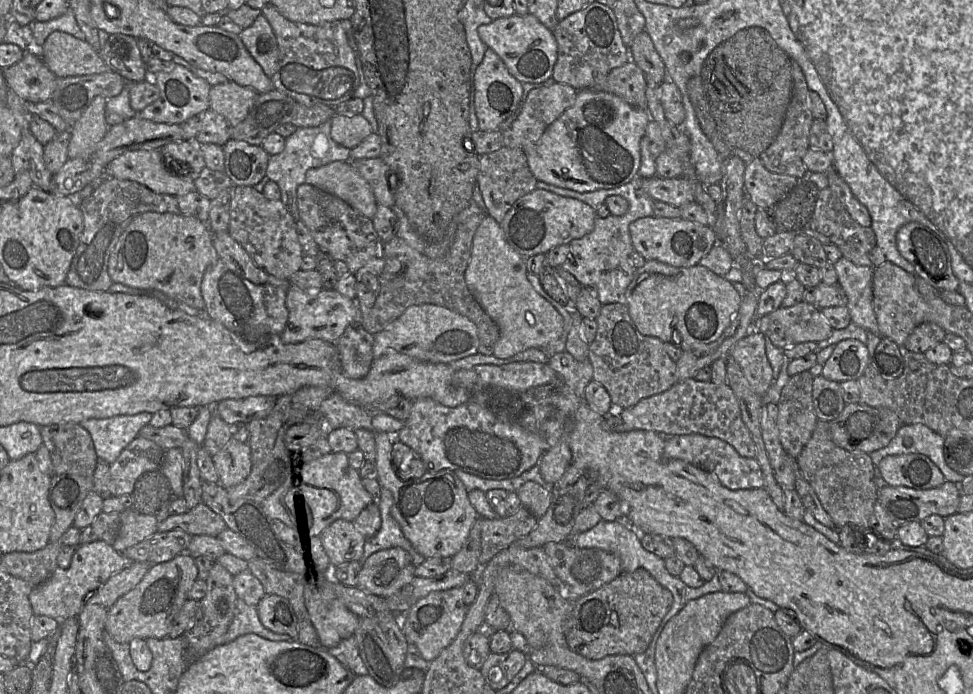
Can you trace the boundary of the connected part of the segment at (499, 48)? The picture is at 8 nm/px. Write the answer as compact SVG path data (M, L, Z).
M512 14L478 27L478 35L503 61L509 73L521 83L540 83L552 77L558 44L553 32L534 15Z

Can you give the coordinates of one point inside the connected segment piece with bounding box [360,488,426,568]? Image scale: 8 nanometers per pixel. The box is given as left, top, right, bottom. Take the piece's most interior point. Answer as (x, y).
(390, 535)

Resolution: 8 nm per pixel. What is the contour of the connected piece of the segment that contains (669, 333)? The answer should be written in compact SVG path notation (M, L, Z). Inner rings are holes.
M648 260L636 269L625 296L630 317L640 333L675 344L683 351L716 341L742 302L730 281L706 267L674 267L657 260Z

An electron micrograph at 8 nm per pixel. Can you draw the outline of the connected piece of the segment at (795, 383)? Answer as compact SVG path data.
M809 371L791 376L776 404L781 444L795 459L810 440L818 421L812 401L813 378Z

